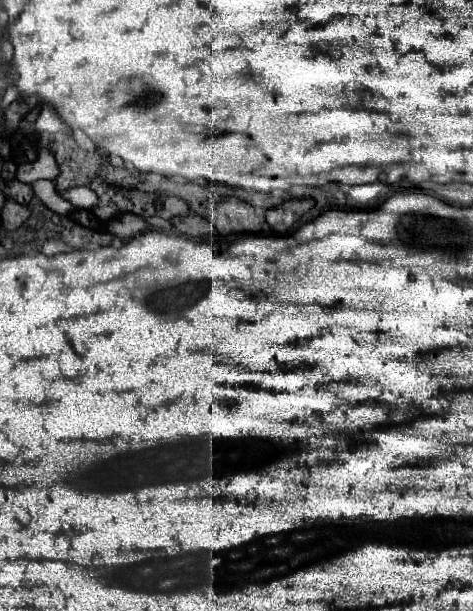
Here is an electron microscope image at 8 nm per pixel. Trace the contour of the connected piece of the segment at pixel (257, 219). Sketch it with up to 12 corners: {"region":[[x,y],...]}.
{"region":[[235,197],[215,205],[221,233],[259,233],[265,217]]}

